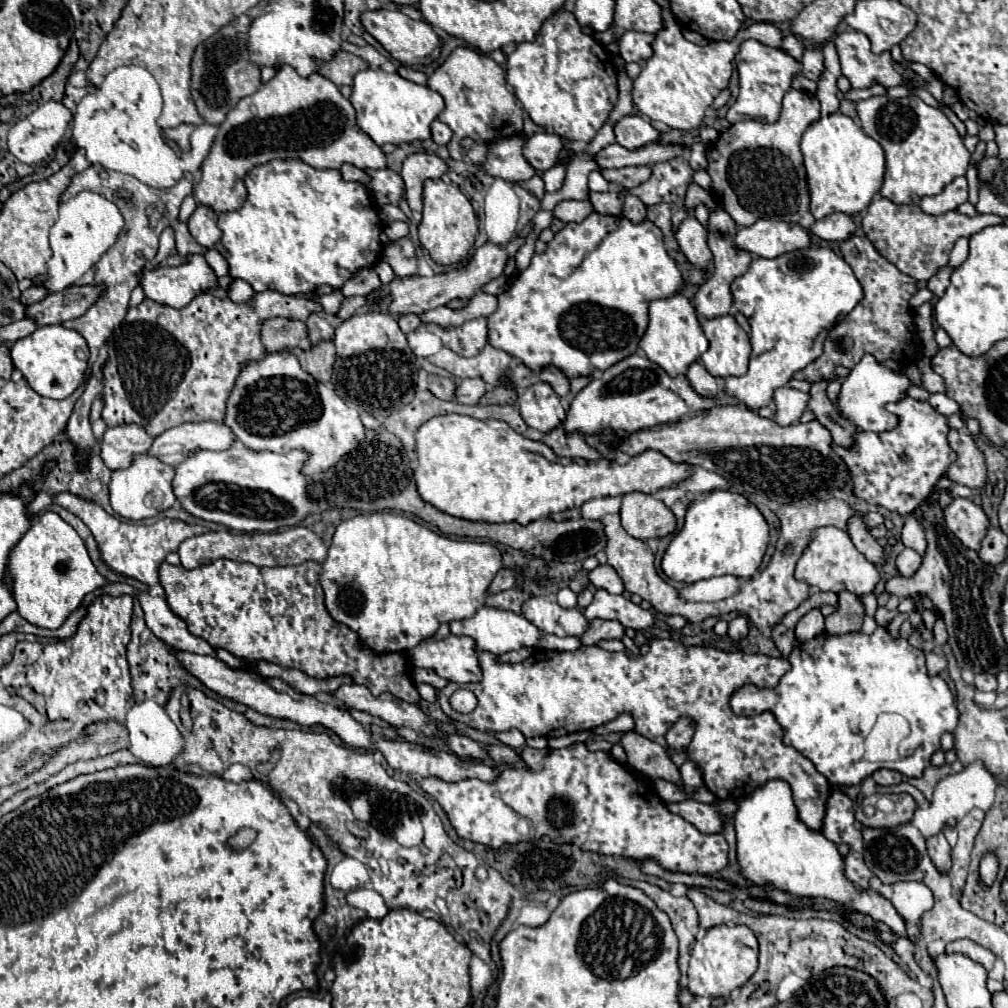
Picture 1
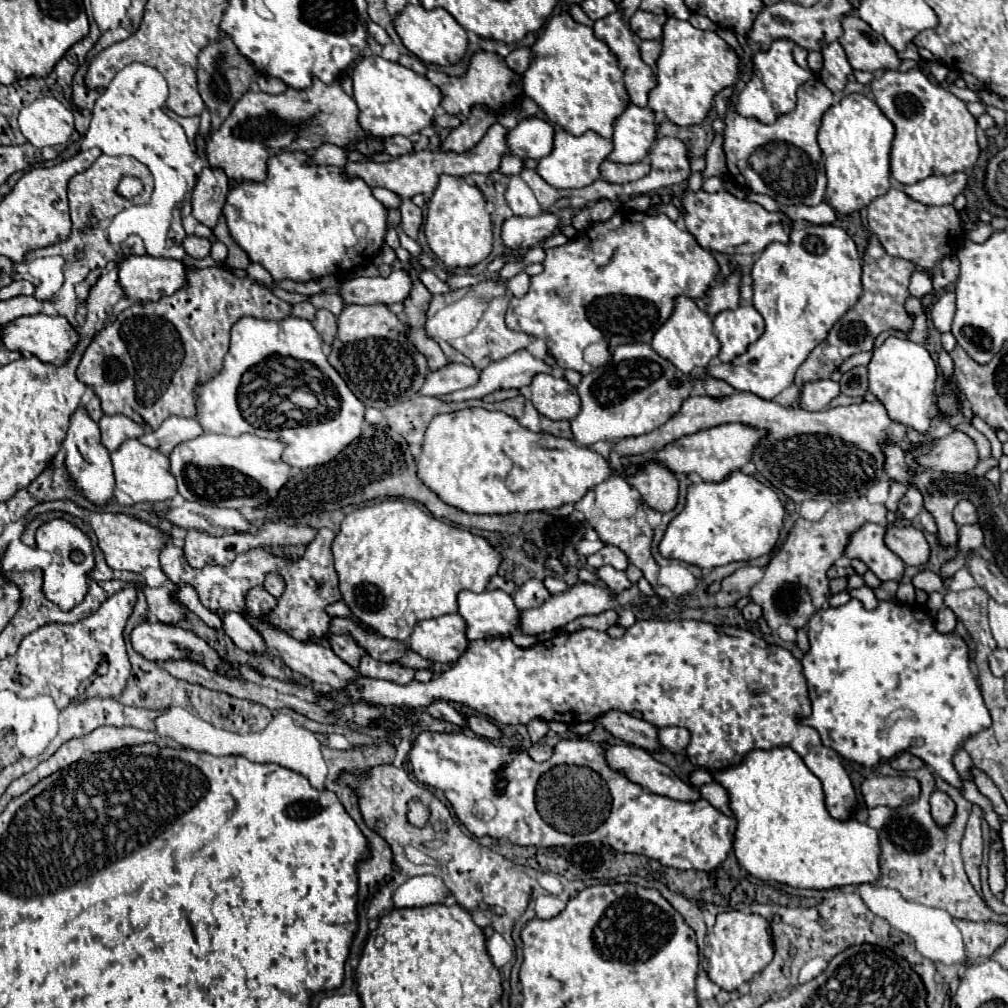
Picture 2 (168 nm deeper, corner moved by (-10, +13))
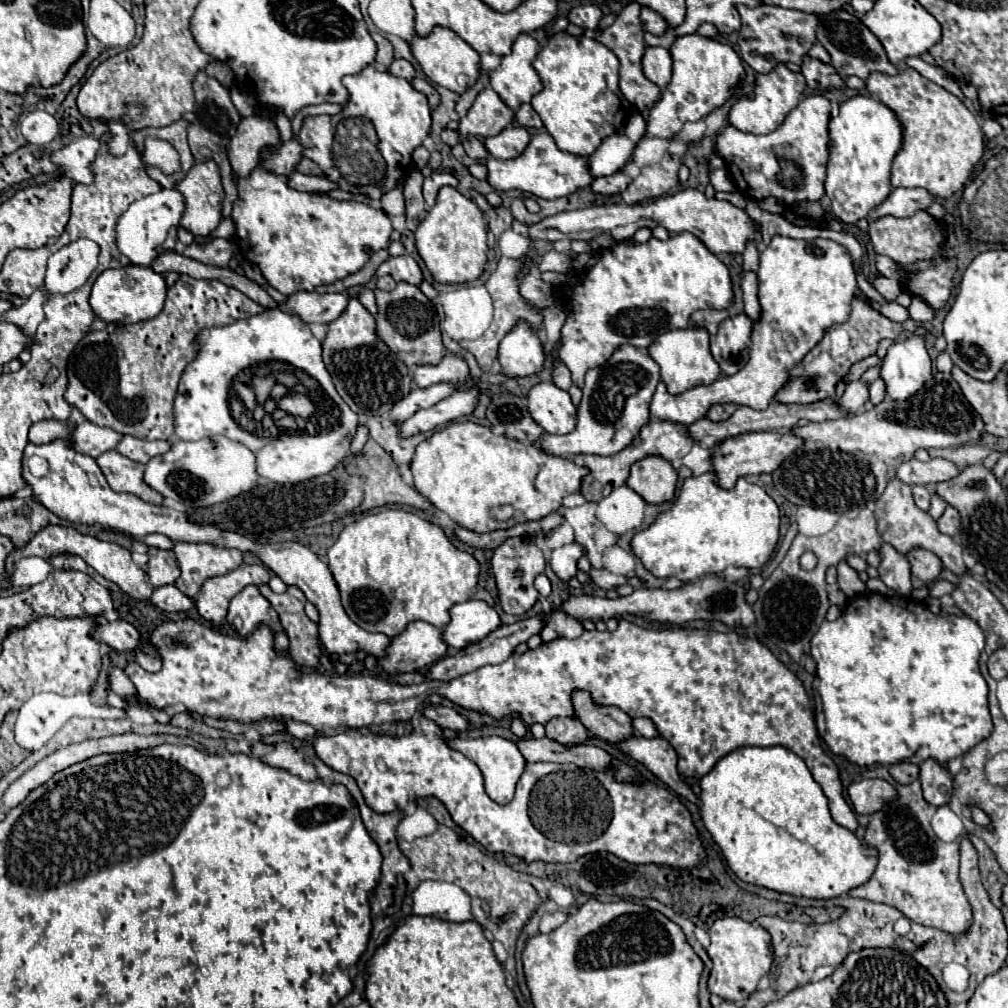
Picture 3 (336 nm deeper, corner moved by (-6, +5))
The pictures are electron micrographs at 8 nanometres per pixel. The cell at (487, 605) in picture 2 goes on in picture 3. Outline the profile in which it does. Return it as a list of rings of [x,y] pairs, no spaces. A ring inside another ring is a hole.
[[[469,599],[451,607],[451,621],[443,629],[443,641],[449,647],[465,649],[471,643],[479,643],[499,625],[501,619],[493,607],[489,607],[485,601]]]

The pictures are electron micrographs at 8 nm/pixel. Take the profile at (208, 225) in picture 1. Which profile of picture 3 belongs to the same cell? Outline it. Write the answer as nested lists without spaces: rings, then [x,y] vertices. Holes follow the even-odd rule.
[[[213,159],[203,161],[203,163],[195,163],[187,171],[187,175],[175,185],[175,189],[185,199],[185,211],[181,217],[181,227],[187,229],[189,233],[193,233],[195,237],[213,233],[221,221],[221,201],[223,201],[223,187],[221,187],[221,175],[219,175],[217,163]]]

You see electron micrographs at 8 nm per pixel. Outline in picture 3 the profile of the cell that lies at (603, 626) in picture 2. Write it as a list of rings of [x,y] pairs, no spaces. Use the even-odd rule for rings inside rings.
[[[551,609],[545,615],[545,625],[541,629],[541,639],[543,641],[553,641],[555,637],[567,637],[567,639],[575,639],[579,637],[579,633],[583,633],[583,627],[577,619],[573,619],[571,615]]]

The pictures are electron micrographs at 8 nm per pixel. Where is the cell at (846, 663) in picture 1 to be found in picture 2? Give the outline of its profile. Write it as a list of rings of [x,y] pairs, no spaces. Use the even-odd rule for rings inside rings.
[[[851,599],[847,605],[837,609],[825,607],[809,619],[809,651],[803,655],[801,665],[813,713],[809,717],[799,717],[799,723],[817,729],[825,747],[849,761],[875,767],[903,753],[905,747],[913,747],[913,741],[921,737],[925,741],[923,763],[947,783],[959,789],[963,787],[961,777],[953,767],[953,753],[969,735],[987,729],[991,717],[983,703],[979,685],[969,671],[967,643],[953,633],[941,635],[933,625],[933,617],[923,607],[909,607],[899,601],[881,601],[877,609],[867,611],[857,599]],[[897,707],[917,711],[917,723],[899,721],[885,739],[879,739],[879,725]]]

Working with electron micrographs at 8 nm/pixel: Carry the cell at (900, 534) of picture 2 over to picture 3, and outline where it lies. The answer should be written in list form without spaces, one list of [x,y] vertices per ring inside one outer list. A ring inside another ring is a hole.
[[[913,549],[911,553],[907,553],[907,559],[911,563],[913,577],[921,579],[925,585],[931,585],[939,579],[943,563],[935,553],[925,551],[925,549]]]

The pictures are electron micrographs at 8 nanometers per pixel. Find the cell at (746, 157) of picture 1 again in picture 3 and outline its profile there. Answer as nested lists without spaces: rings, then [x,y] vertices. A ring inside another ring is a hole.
[[[809,95],[785,117],[781,127],[767,135],[743,133],[733,125],[727,125],[717,137],[717,151],[723,157],[735,187],[755,201],[765,197],[775,197],[785,205],[793,205],[795,201],[819,201],[825,193],[823,181],[829,161],[829,113],[831,103],[827,97]],[[777,145],[793,145],[795,153],[785,155],[799,161],[799,165],[791,165],[791,161],[771,161],[767,149],[775,149]]]

